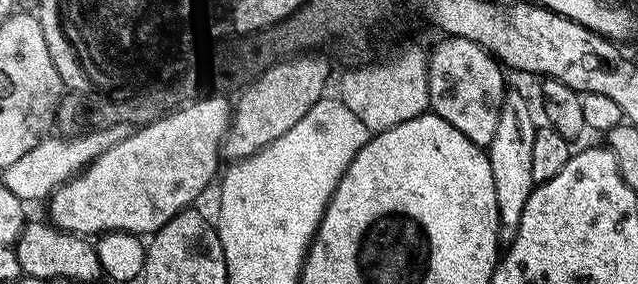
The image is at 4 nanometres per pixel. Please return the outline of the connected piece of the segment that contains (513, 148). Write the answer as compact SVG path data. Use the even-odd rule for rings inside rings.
M508 92L501 103L501 115L497 119L497 131L486 150L493 171L493 187L497 191L497 211L499 212L499 243L509 247L517 235L521 223L521 211L535 189L533 179L533 139L537 122L531 114L531 105L519 93Z

